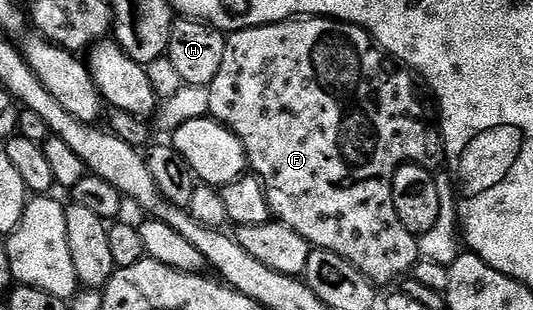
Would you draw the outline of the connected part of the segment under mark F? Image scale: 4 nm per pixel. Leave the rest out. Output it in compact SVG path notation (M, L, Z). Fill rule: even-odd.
M302 16L287 22L275 22L272 26L248 26L246 30L232 31L225 40L223 64L215 75L215 80L207 88L209 91L208 117L223 123L227 129L235 132L235 136L241 138L248 169L257 175L257 179L261 181L265 189L270 215L287 228L295 228L295 232L299 232L299 236L303 236L303 240L307 240L310 247L335 252L335 256L343 256L343 260L359 268L359 272L363 272L363 276L367 276L367 280L378 288L384 288L388 282L395 281L396 283L404 279L421 258L419 238L403 228L403 223L395 212L395 203L392 200L392 180L396 170L402 166L402 163L409 163L433 172L437 170L437 165L442 165L445 157L445 144L441 141L441 127L434 119L433 122L429 119L420 96L413 91L414 75L408 69L398 68L396 65L388 66L388 64L393 65L387 61L381 47L363 28L332 18Z

